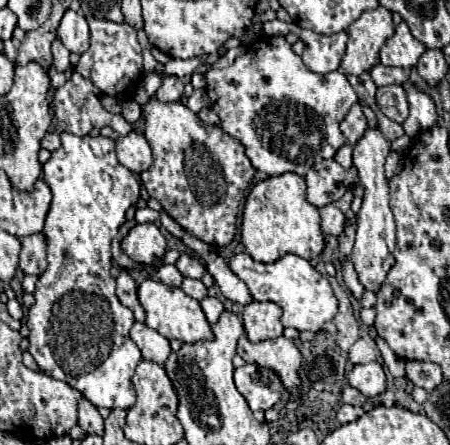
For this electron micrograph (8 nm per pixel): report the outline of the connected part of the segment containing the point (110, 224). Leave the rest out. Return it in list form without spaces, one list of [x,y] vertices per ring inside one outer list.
[[[67,131],[61,133],[61,147],[53,151],[51,159],[43,165],[43,179],[53,193],[53,201],[43,227],[49,267],[37,279],[35,303],[29,309],[29,353],[43,373],[79,389],[83,397],[91,401],[97,409],[129,409],[135,403],[131,377],[137,363],[141,361],[141,351],[129,339],[129,331],[135,319],[131,309],[119,303],[115,295],[115,279],[109,271],[111,241],[117,235],[119,227],[125,223],[125,211],[139,197],[139,179],[117,161],[113,139],[101,135],[77,137]]]

